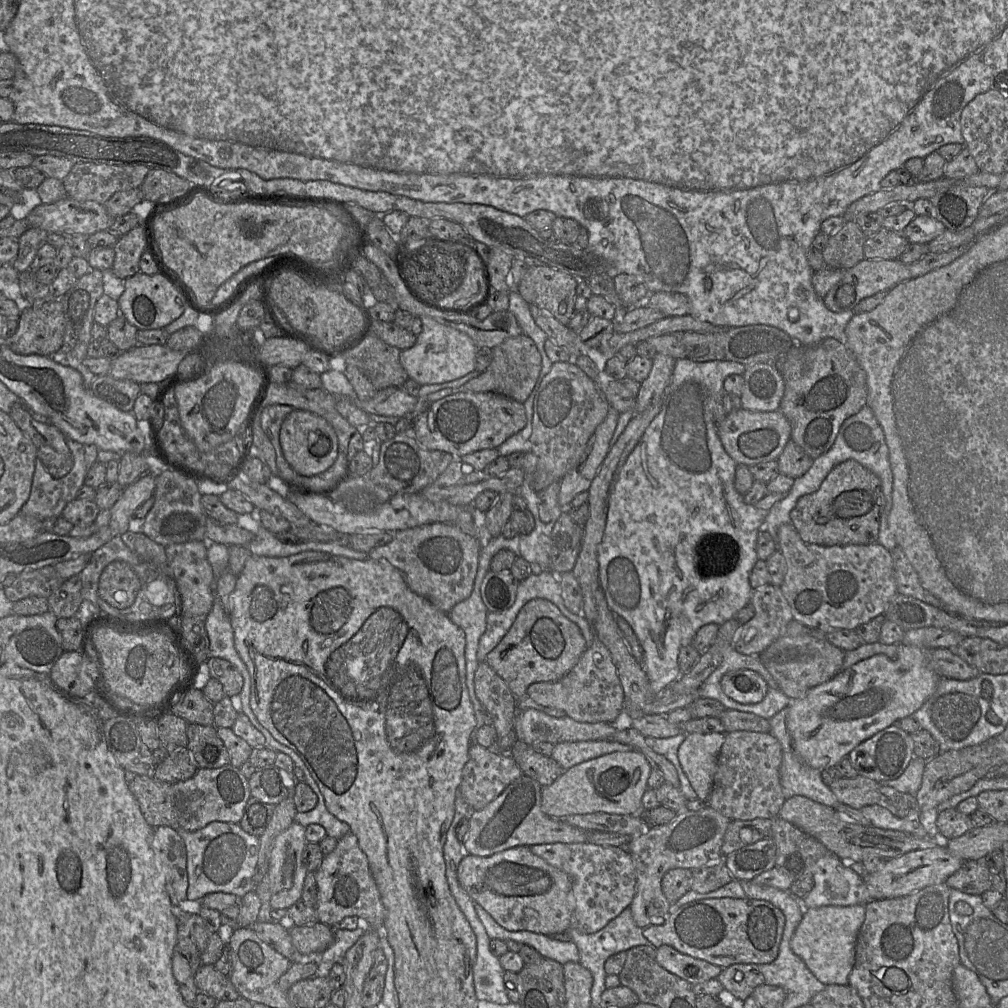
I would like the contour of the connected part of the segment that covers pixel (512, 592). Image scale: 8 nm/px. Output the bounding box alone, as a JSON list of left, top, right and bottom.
[480,570,518,612]

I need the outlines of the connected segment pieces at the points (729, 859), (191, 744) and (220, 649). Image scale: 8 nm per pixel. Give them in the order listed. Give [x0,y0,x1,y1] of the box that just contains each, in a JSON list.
[[724,838,776,881],[187,724,230,768],[205,599,306,767]]

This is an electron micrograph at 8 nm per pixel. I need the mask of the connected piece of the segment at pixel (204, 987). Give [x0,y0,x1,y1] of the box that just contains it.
[194,964,240,1001]

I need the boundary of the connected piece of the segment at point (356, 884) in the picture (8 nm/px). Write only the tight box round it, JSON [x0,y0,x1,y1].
[315,832,385,930]

